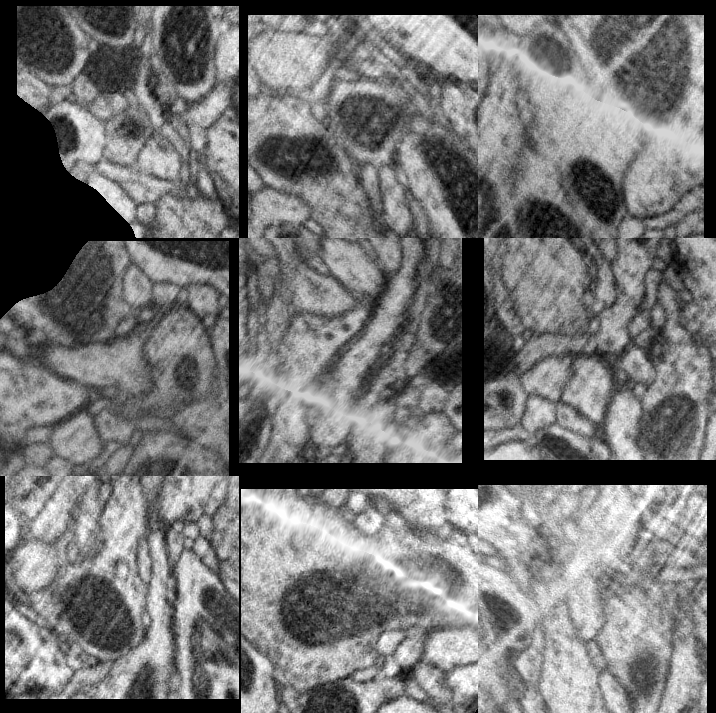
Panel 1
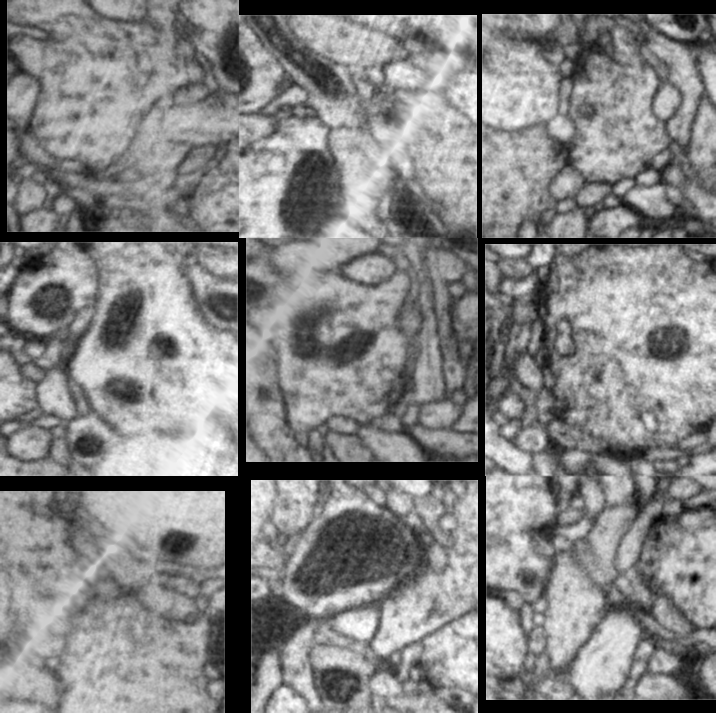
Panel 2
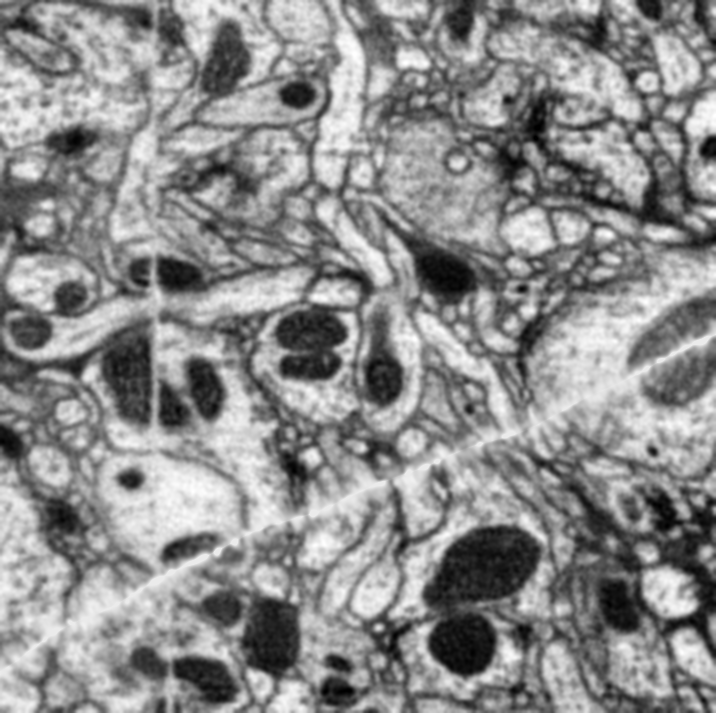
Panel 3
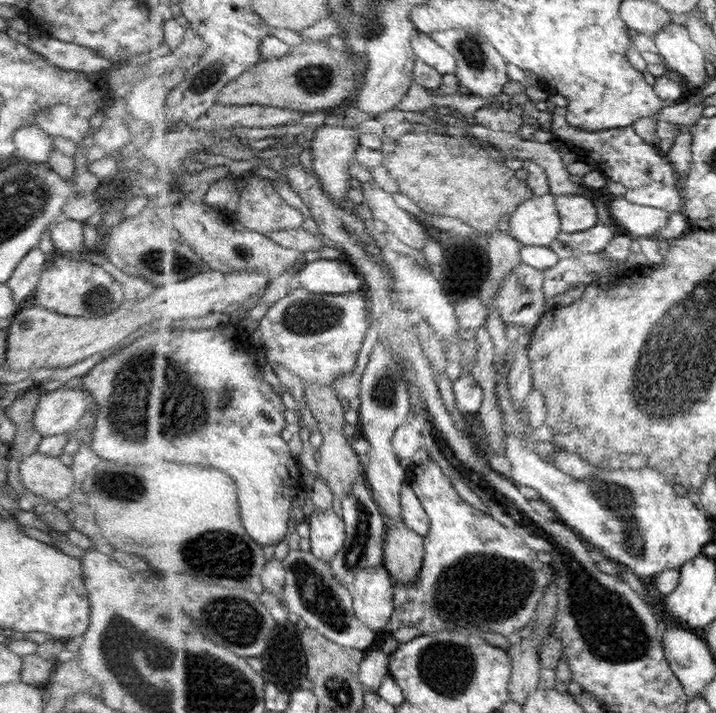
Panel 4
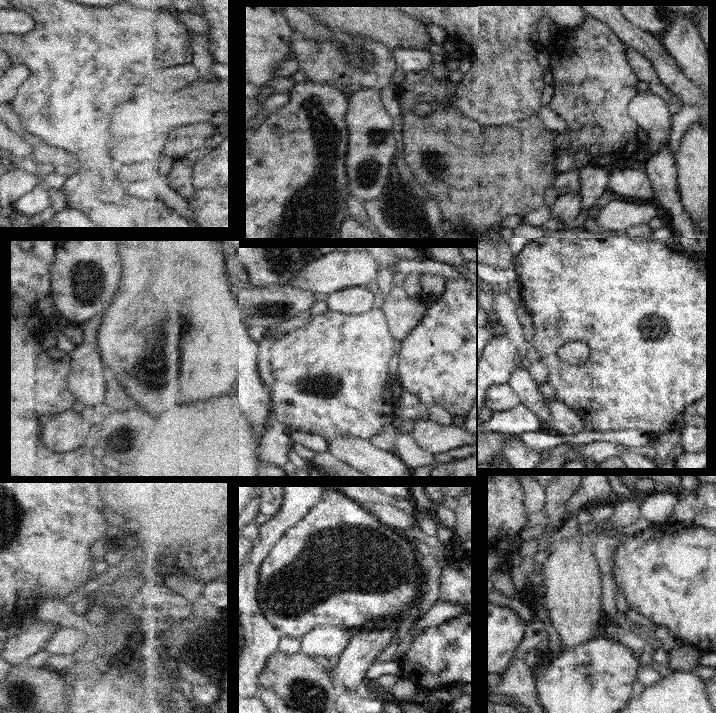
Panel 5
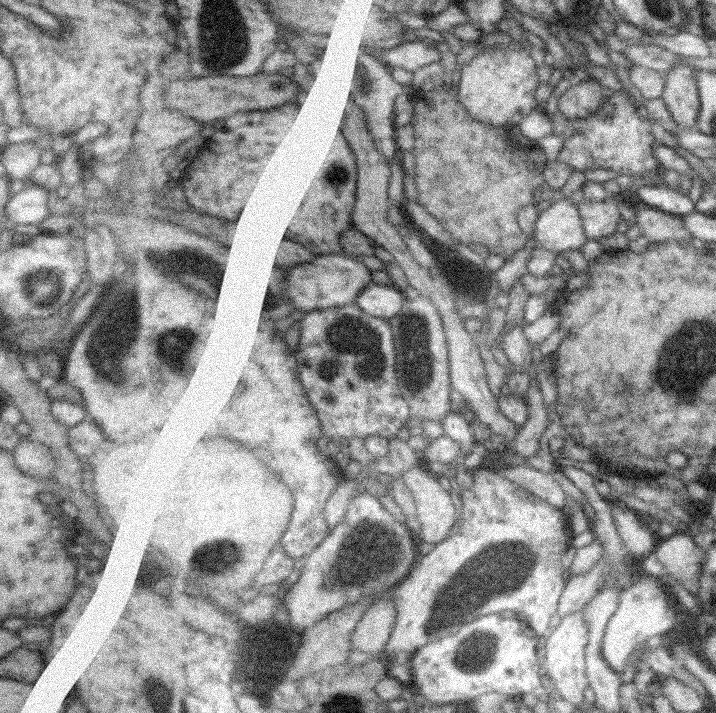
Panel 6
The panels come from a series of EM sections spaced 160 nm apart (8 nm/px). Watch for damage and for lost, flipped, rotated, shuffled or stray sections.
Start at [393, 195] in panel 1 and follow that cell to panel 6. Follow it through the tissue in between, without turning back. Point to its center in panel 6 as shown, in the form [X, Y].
[414, 55]

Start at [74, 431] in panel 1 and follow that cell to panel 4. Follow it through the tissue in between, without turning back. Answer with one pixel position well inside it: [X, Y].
[59, 411]

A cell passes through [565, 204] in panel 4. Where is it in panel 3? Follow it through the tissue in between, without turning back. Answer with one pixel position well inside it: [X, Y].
[574, 228]

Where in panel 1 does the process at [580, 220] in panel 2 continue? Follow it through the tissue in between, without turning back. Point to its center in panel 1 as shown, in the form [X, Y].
[550, 378]

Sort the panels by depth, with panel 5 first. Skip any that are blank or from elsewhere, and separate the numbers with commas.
5, 2, 6, 3, 4, 1

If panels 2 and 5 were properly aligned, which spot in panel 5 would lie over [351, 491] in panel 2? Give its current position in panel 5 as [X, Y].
[329, 497]

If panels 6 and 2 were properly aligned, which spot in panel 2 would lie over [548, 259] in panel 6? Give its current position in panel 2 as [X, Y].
[547, 257]

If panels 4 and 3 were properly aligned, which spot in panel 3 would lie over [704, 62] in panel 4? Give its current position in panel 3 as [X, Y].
[688, 50]

